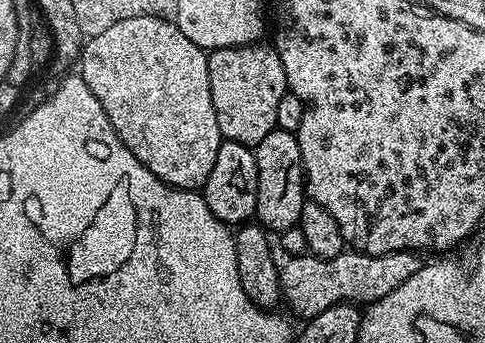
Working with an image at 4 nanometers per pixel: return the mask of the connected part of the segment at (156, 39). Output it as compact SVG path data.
M150 16L128 17L127 20L118 21L116 25L109 26L104 33L87 38L82 44L80 74L84 85L88 85L88 89L92 89L92 94L95 95L96 101L100 101L108 121L112 121L112 129L116 129L116 133L124 141L124 145L128 145L130 152L149 171L156 173L156 177L160 181L164 181L169 187L182 187L186 191L198 191L206 186L208 173L212 173L212 165L216 165L216 153L224 142L220 133L220 125L216 125L216 109L212 109L212 89L208 81L208 55L205 50L184 37L184 33L180 31L174 21Z

